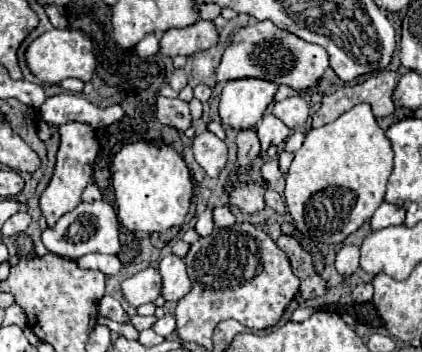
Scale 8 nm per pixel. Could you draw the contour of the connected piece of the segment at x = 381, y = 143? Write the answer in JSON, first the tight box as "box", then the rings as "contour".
{"box":[284,102,392,244],"contour":[[[366,102],[322,128],[312,128],[286,176],[284,198],[296,228],[326,244],[342,242],[384,202],[392,158],[392,144]]]}

